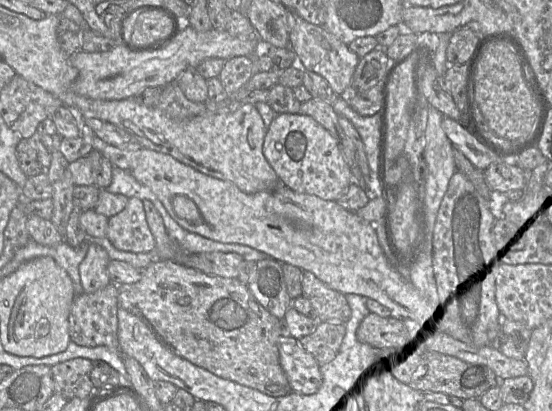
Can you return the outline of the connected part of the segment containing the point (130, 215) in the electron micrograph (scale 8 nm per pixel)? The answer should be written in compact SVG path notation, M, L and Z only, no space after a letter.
M129 198L127 206L109 218L107 238L121 251L150 253L155 250L155 238L147 223L141 199Z

